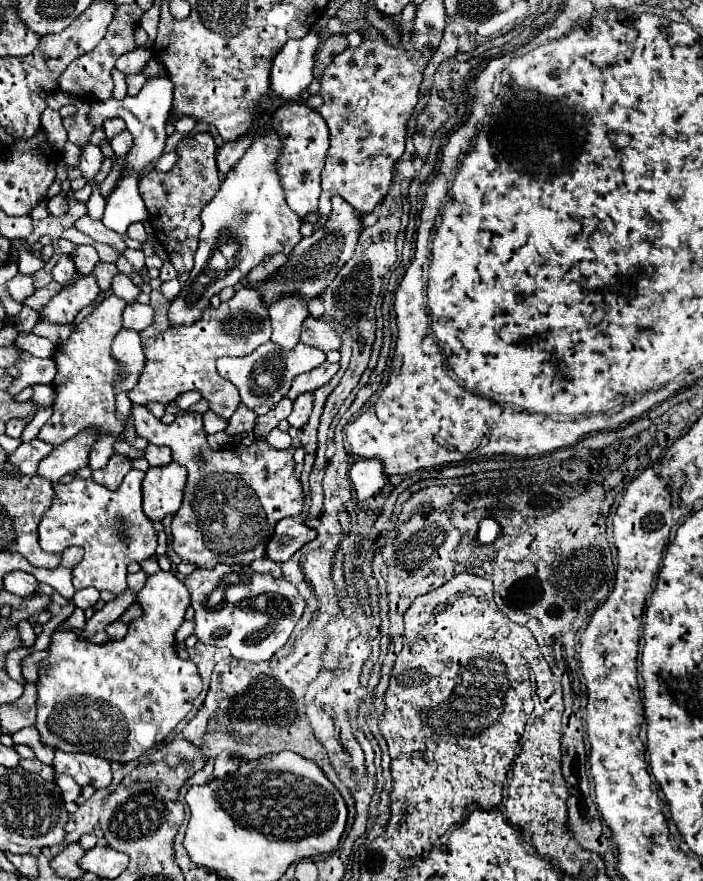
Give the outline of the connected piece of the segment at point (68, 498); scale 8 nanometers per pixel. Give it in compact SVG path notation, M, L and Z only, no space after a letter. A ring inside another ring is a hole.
M132 469L116 491L98 485L92 477L76 477L70 483L54 485L54 503L38 525L40 547L48 553L60 553L72 545L84 549L82 563L72 569L76 589L94 587L118 595L128 587L128 563L144 561L154 555L158 535L142 511L142 479L144 471Z

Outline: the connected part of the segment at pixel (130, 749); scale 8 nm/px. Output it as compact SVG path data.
M158 571L148 577L142 591L138 591L138 603L144 615L128 625L124 639L92 645L78 639L70 631L54 631L48 645L48 657L42 661L44 669L38 671L38 717L36 729L40 741L54 751L98 755L110 763L130 763L148 749L160 745L168 733L188 715L194 699L202 691L202 679L194 661L184 661L176 655L174 635L184 621L184 611L190 605L186 585L172 573Z

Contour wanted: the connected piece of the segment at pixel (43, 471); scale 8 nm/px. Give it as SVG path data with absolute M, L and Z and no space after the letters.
M82 431L82 435L68 439L62 447L56 447L52 455L42 459L38 465L38 475L48 481L58 481L62 475L86 467L94 443L94 431Z

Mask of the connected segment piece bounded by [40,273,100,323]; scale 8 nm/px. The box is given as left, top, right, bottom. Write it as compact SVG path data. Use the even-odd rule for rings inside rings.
M82 275L80 279L76 279L76 283L72 283L70 287L64 287L44 309L40 319L48 319L52 323L72 323L74 317L78 315L80 309L88 307L96 295L98 295L100 287L96 283L96 277L90 275Z

